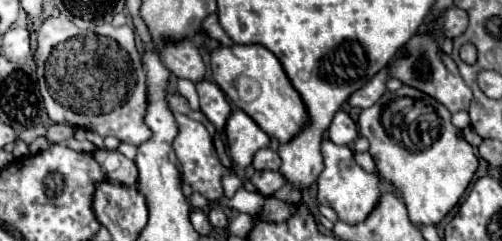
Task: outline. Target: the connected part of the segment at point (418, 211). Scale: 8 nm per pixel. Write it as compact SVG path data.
M403 85L397 91L385 93L373 107L363 109L359 115L361 135L369 139L369 153L375 161L379 175L389 181L395 191L403 197L405 207L409 211L409 219L413 225L437 225L441 219L459 203L461 195L469 187L475 171L479 167L479 159L473 153L473 147L463 139L459 131L451 123L451 113L429 95Z

